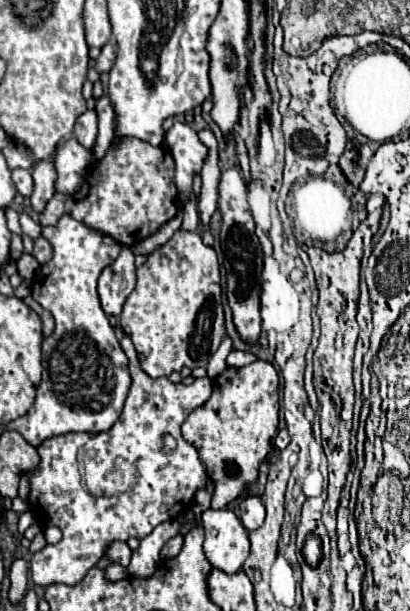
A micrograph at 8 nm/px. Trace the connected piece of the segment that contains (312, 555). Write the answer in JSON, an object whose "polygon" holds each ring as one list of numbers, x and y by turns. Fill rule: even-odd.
{"polygon":[[308,535,303,547,303,557,311,567,317,567,319,559,322,557,321,539,317,535]]}

